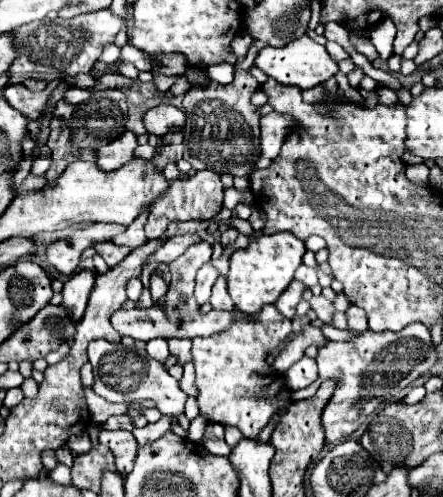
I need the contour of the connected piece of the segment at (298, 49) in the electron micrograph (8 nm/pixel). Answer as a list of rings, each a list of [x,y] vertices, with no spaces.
[[[307,34],[291,40],[289,44],[281,46],[281,48],[273,48],[273,46],[265,46],[257,58],[255,58],[255,66],[259,66],[267,76],[275,78],[277,82],[281,84],[289,84],[289,86],[297,86],[301,90],[305,88],[313,88],[317,84],[323,84],[327,82],[339,68],[337,64],[327,58],[329,52],[325,46],[317,44],[315,40],[311,40]]]

